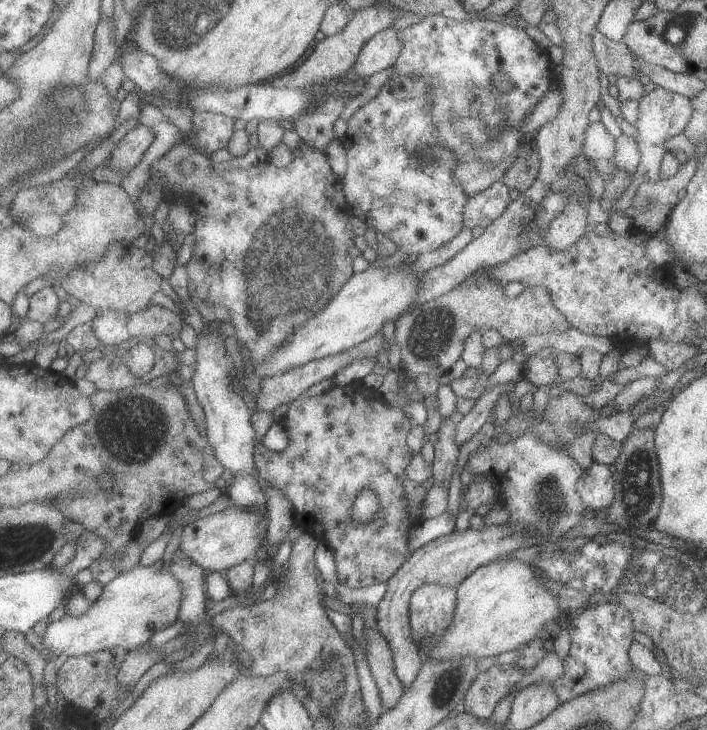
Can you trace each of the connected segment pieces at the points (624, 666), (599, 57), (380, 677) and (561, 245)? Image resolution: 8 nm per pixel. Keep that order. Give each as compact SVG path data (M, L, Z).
M599 603L582 607L580 613L571 616L568 626L570 636L570 646L564 658L563 674L551 682L553 690L560 696L560 703L567 702L571 698L581 696L589 690L595 690L599 686L607 686L611 682L617 682L621 678L627 678L631 674L632 664L627 659L627 649L633 640L633 625L629 611L618 603Z
M595 30L591 33L591 44L597 66L601 73L608 76L637 78L639 72L635 70L635 60L623 41L617 42L605 38L601 32Z
M376 623L373 628L364 628L365 649L375 680L377 681L381 698L386 710L393 710L404 697L404 682L397 676L395 657L389 648L387 638L379 632Z
M569 200L563 212L549 222L542 240L549 250L565 250L587 233L587 206L585 202Z

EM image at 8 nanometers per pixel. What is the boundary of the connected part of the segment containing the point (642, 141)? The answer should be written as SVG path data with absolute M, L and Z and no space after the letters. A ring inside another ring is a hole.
M661 87L647 88L644 95L638 100L638 116L634 127L637 130L634 141L639 151L639 161L632 175L632 182L637 186L642 182L657 182L660 179L660 162L664 154L664 140L682 132L691 118L690 98L677 93L669 92Z

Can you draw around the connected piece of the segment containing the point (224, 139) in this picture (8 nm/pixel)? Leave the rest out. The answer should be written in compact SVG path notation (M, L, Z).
M194 111L191 119L191 135L183 132L181 144L187 142L205 156L211 156L221 148L228 148L236 132L234 118L211 111Z

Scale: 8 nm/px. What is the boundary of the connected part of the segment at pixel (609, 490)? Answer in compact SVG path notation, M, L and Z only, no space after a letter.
M591 463L590 468L583 469L575 488L589 510L605 510L613 502L613 474L603 463Z

